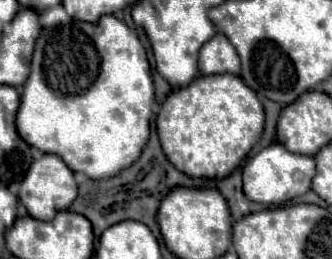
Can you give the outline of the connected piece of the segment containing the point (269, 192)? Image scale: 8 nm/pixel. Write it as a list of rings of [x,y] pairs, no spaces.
[[[272,143],[266,149],[262,149],[258,155],[246,159],[244,169],[242,169],[242,181],[244,181],[244,195],[250,201],[256,203],[272,203],[272,205],[282,205],[294,197],[304,195],[310,189],[312,175],[316,173],[316,163],[314,157],[306,155],[296,155],[286,151],[284,145]]]

